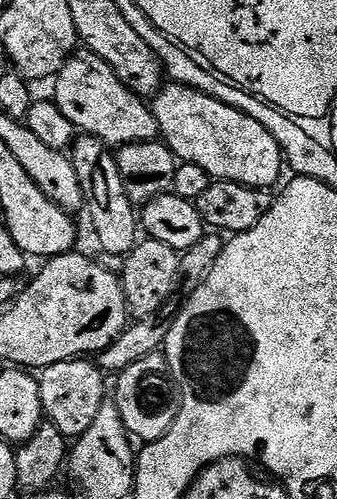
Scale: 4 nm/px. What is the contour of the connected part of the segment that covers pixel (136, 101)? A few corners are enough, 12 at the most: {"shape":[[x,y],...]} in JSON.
{"shape":[[90,50],[55,76],[78,132],[113,149],[158,138],[146,100]]}

